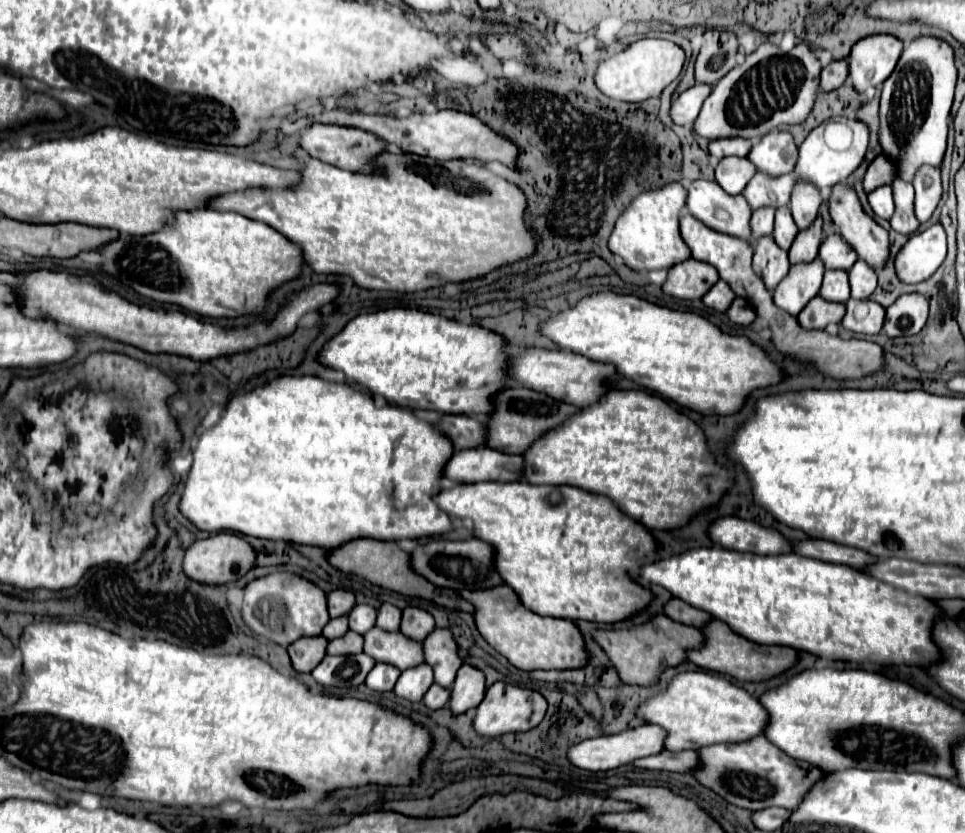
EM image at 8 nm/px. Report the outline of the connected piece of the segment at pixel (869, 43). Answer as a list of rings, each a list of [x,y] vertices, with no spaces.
[[[873,34],[867,38],[861,38],[853,50],[851,50],[851,62],[849,62],[849,76],[855,86],[855,90],[865,92],[869,86],[879,86],[889,78],[893,72],[899,56],[903,50],[903,42],[891,34]]]

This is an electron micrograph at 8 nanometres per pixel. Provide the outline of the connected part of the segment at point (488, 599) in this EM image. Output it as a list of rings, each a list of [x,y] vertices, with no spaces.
[[[511,586],[493,590],[463,590],[461,596],[477,606],[475,622],[483,638],[519,670],[577,670],[587,666],[587,648],[581,630],[571,620],[543,618],[525,606]]]

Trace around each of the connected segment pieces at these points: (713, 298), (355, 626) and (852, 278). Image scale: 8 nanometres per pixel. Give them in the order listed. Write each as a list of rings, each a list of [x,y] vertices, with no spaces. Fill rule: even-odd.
[[[719,280],[705,296],[703,296],[703,302],[705,306],[709,308],[715,308],[719,312],[725,312],[727,306],[731,306],[731,302],[735,300],[735,292],[727,286],[727,282]]]
[[[357,604],[349,612],[349,628],[357,634],[365,634],[367,630],[371,630],[375,626],[375,618],[377,618],[377,610],[373,606]]]
[[[857,260],[853,268],[849,270],[849,282],[851,282],[851,298],[865,300],[873,294],[877,286],[877,272],[867,266],[867,262]]]

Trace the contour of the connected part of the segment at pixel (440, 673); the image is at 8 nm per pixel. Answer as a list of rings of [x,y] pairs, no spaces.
[[[435,628],[425,640],[425,662],[435,670],[435,682],[449,688],[463,660],[457,654],[457,642],[449,628]]]

